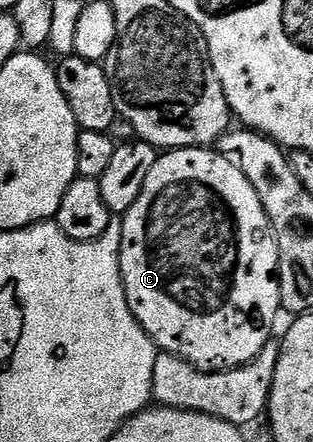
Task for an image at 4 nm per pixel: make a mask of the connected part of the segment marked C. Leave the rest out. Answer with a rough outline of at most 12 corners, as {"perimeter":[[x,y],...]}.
{"perimeter":[[208,147],[157,156],[120,274],[157,350],[250,363],[276,230]]}

